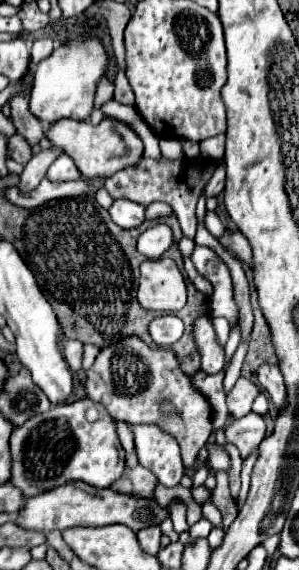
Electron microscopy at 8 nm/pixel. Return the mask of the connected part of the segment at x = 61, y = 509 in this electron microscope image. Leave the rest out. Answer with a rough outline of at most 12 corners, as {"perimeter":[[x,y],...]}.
{"perimeter":[[85,482],[25,500],[17,524],[41,532],[161,524],[157,502]]}

